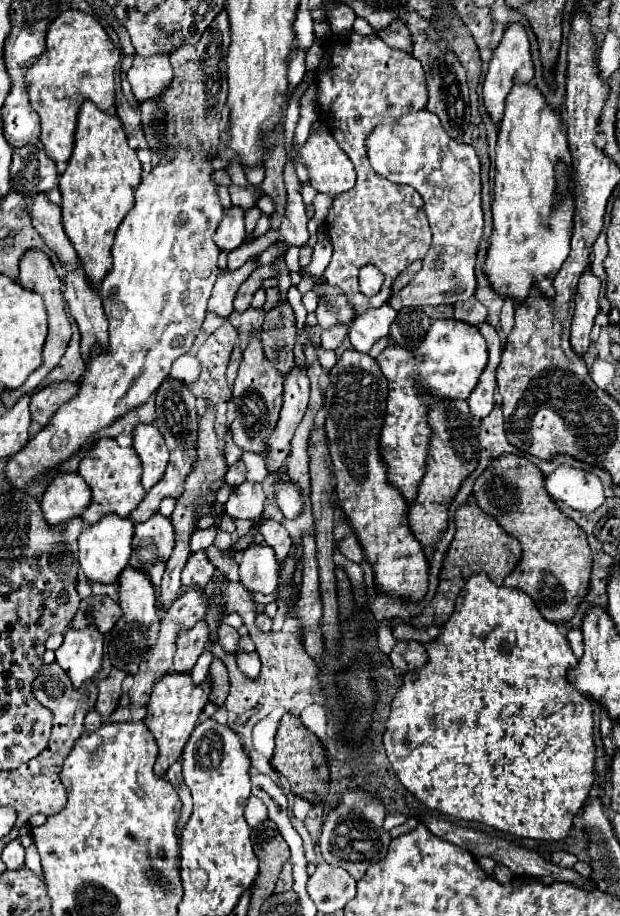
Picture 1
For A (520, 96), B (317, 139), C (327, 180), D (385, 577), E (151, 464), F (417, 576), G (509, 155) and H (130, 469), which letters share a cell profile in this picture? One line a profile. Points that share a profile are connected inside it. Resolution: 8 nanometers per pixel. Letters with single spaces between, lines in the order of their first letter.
A G
B C
D F
E
H

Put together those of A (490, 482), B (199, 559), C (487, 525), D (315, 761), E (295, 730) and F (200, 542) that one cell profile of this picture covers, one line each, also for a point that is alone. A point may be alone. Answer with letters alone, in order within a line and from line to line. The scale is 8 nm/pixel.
A
B
C
D E
F

